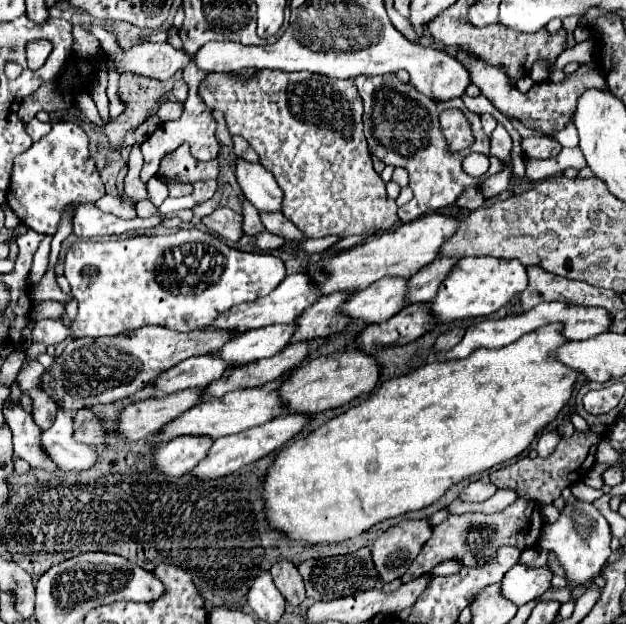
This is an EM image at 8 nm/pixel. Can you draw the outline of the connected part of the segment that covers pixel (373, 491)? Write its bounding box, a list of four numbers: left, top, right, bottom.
[264,325,578,543]

